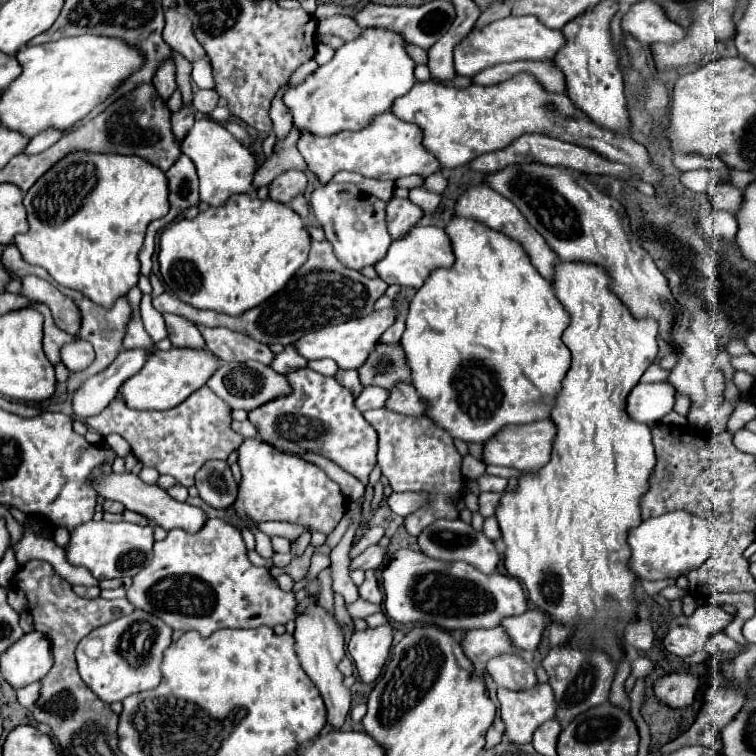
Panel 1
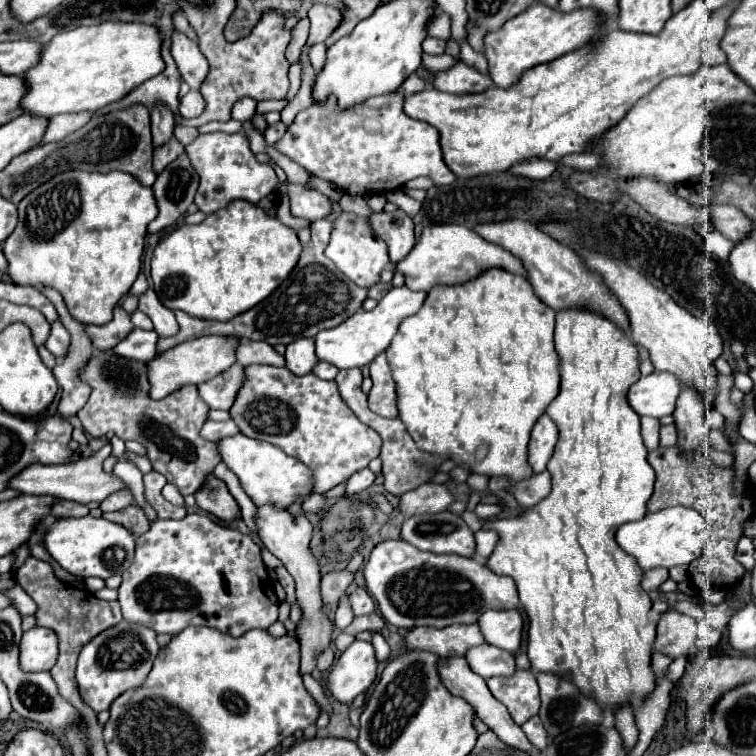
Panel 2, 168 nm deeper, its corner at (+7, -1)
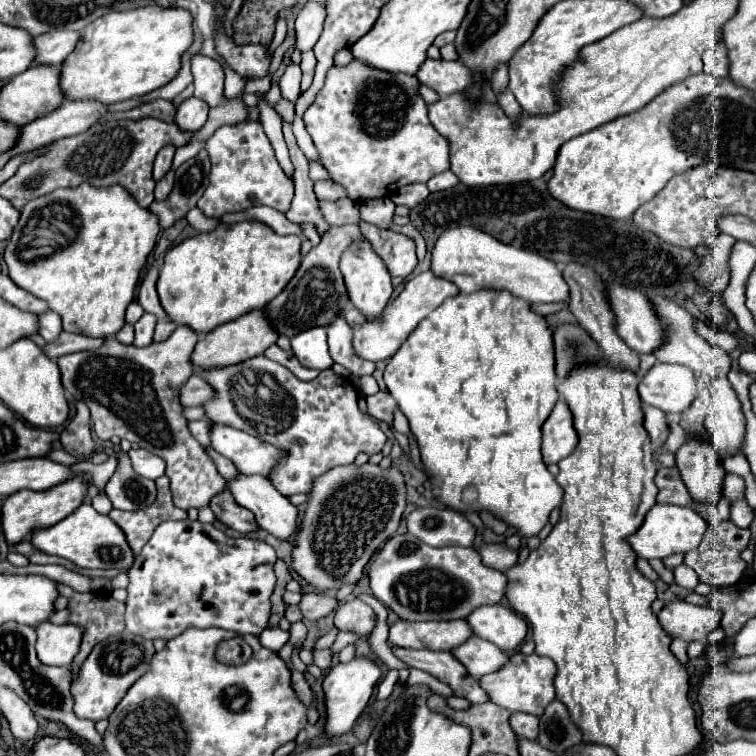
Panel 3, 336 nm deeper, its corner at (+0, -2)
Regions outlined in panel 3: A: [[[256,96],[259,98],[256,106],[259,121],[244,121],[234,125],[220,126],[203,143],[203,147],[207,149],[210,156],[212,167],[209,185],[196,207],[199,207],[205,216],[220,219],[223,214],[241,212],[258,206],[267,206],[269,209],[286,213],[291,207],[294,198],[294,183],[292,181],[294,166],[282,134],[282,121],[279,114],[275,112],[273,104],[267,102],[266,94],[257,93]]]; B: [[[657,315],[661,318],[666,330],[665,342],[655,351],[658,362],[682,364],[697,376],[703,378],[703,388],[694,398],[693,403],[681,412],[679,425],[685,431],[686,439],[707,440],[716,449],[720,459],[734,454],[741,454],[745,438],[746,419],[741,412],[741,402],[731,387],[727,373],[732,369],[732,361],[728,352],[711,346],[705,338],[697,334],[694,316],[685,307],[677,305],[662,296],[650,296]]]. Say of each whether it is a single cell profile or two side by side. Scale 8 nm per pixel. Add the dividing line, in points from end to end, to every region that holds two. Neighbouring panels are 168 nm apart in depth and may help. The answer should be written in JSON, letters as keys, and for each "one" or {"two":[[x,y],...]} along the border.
{"A":{"two":[[259,120],[274,151],[276,160],[282,171],[291,179]]},"B":"one"}

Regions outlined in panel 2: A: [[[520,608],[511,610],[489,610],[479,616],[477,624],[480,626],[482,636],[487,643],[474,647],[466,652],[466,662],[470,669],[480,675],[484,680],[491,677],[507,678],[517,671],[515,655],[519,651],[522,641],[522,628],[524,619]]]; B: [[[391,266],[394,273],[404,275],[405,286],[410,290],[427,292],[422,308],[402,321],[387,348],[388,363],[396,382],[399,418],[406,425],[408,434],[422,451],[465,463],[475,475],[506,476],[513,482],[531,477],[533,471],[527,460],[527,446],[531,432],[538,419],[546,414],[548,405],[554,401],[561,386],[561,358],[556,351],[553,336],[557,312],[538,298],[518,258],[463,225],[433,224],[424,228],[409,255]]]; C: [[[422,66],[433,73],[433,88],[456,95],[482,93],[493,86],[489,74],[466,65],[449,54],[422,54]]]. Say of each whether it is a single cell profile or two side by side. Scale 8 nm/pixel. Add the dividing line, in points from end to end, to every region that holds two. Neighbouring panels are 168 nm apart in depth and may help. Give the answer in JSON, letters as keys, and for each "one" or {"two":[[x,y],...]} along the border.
{"A":{"two":[[487,643],[501,648],[515,654]]},"B":{"two":[[526,276],[499,266],[490,266],[463,282],[454,284],[438,283],[427,292]]},"C":{"two":[[459,62],[455,62],[445,70],[432,72]]}}

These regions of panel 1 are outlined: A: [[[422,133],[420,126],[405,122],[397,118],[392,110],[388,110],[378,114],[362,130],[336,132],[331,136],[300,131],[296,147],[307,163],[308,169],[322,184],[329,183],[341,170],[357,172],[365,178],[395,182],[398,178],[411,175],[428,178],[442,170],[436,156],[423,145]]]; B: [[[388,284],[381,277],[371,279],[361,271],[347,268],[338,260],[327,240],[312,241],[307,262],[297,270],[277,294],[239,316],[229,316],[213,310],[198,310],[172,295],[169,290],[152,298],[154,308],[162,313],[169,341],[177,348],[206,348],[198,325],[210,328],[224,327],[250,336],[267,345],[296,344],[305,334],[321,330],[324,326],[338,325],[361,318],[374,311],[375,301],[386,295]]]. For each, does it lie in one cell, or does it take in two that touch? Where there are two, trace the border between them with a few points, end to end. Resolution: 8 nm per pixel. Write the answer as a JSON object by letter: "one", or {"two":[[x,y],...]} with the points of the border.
{"A":"one","B":{"two":[[161,312],[169,311],[176,313],[197,325]]}}

